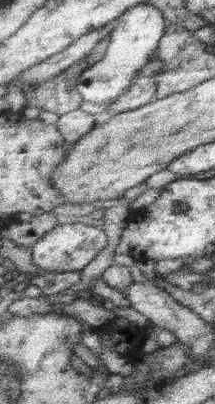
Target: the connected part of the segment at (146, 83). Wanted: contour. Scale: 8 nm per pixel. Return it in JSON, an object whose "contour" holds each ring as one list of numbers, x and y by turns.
{"contour":[[142,75,138,80,128,88,128,92,124,92,118,100,114,100,112,106,100,106,100,104,92,104,92,102,84,101,80,109,92,113,100,114,109,112,111,115,120,114,129,110,138,109,145,104,156,100,157,88,159,82,154,77,146,77]]}

